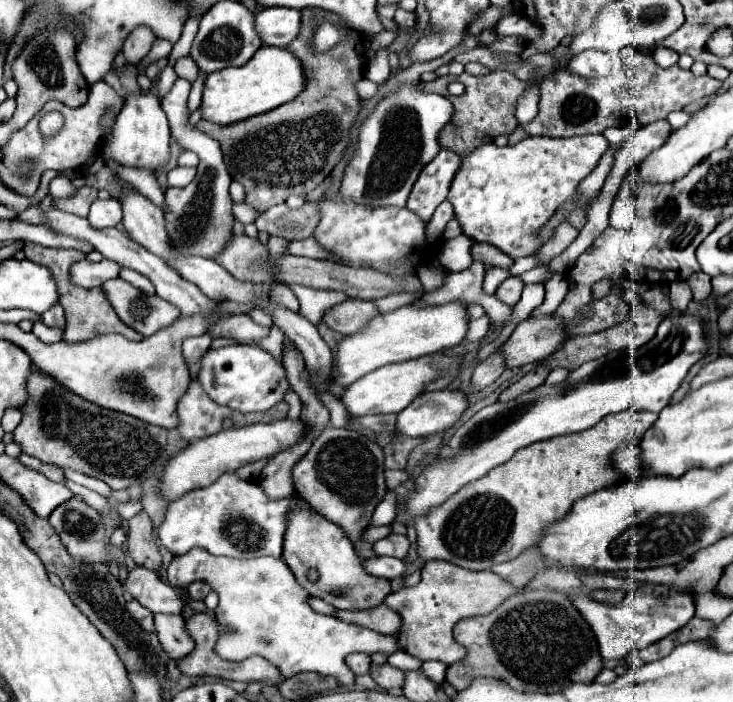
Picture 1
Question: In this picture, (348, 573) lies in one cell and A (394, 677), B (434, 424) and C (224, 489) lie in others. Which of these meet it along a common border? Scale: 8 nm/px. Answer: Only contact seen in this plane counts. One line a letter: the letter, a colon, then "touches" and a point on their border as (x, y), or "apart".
A: apart
B: apart
C: touches (286, 526)

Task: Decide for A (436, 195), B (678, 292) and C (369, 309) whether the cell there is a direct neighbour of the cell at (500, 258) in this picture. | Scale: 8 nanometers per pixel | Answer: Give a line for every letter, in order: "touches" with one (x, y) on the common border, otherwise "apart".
A: apart
B: apart
C: apart

